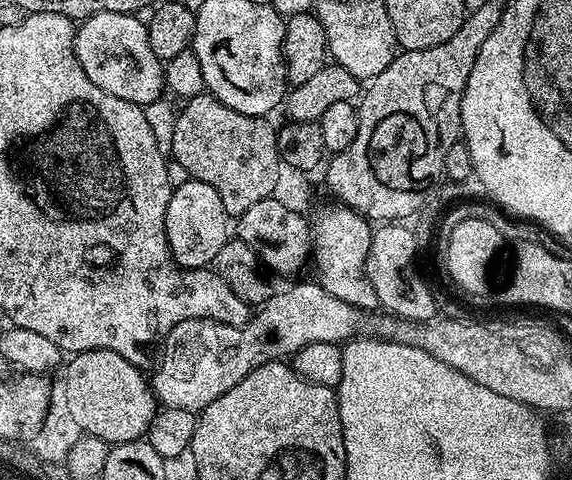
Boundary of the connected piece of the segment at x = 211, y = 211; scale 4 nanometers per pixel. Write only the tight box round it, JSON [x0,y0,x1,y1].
[166,178,230,268]

